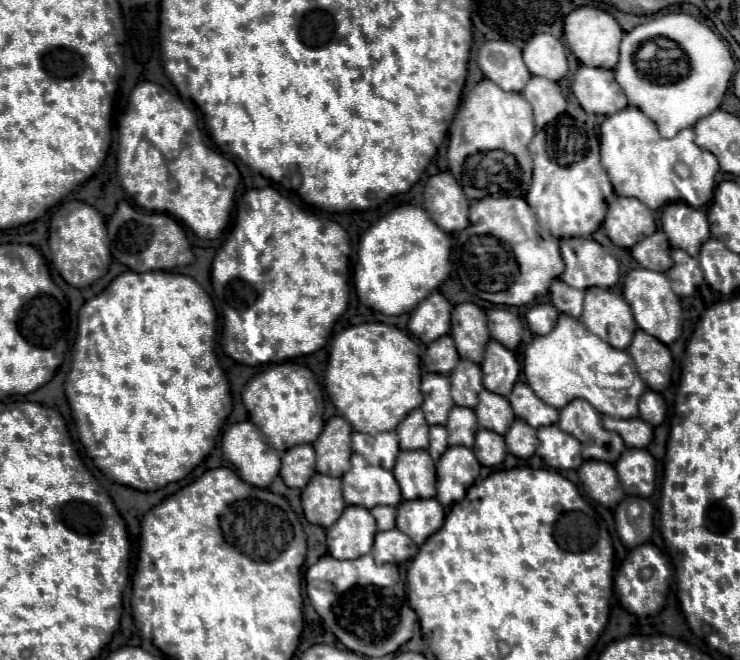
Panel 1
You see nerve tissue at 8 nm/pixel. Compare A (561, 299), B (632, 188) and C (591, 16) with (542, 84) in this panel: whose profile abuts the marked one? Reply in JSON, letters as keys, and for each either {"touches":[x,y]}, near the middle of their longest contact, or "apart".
{"A":"apart","B":"apart","C":"apart"}

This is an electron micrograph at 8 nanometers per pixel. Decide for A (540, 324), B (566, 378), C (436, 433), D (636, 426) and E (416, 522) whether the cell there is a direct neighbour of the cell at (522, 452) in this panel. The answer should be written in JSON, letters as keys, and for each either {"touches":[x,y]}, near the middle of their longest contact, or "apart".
{"A":"apart","B":"apart","C":"apart","D":"apart","E":"apart"}

